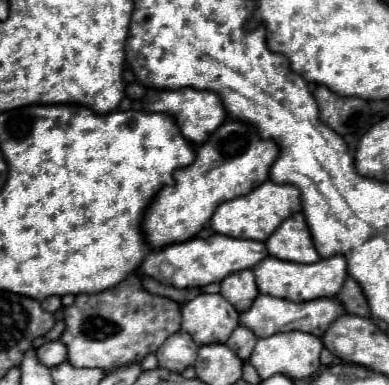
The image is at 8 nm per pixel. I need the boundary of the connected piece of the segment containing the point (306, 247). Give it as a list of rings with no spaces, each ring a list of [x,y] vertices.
[[[302,213],[290,215],[266,241],[268,253],[272,257],[280,257],[284,261],[300,261],[300,263],[316,263],[320,255],[314,249],[306,219]]]

